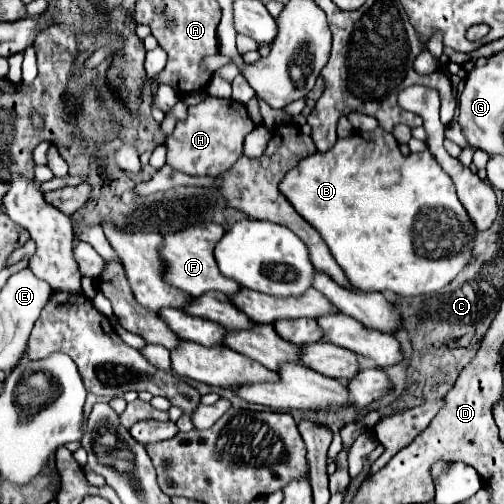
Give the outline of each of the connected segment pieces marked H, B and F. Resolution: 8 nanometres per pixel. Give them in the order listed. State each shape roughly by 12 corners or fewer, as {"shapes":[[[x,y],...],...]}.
{"shapes":[[[206,97],[166,137],[166,163],[222,175],[254,129],[234,99]],[[356,135],[280,191],[360,291],[436,293],[476,227],[430,151]],[[216,223],[164,235],[166,281],[200,297],[234,295],[240,285],[220,273]]]}

